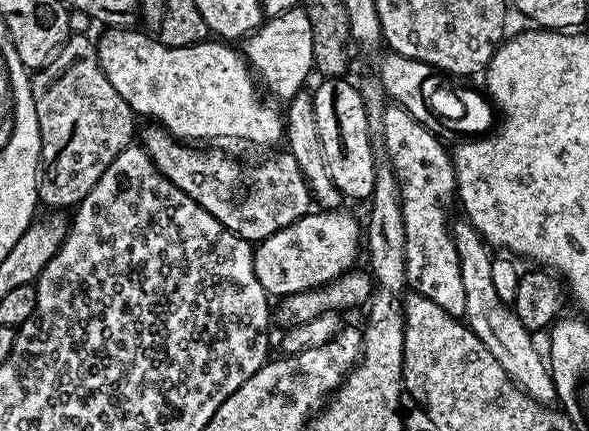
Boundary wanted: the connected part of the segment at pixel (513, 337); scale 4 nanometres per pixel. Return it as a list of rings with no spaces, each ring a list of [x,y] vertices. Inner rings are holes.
[[[454,220],[451,225],[455,251],[459,255],[459,275],[463,275],[463,299],[465,300],[464,320],[469,330],[479,335],[481,342],[499,359],[503,371],[525,392],[538,403],[553,403],[557,401],[557,392],[553,386],[553,375],[546,358],[537,354],[533,346],[534,334],[520,322],[513,309],[499,294],[495,292],[495,283],[491,276],[491,263],[494,254],[480,231],[468,220]]]

